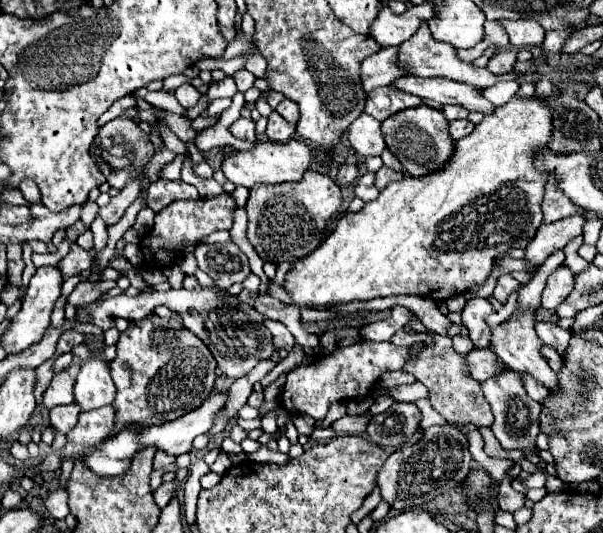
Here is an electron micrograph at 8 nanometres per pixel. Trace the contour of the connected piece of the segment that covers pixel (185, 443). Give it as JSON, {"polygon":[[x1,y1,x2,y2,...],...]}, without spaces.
{"polygon":[[213,394,209,400,205,400,197,410,193,410,191,414,185,414,177,420,171,420,171,422,165,422,165,424,157,424,157,426,139,426,139,424,129,424,125,428,121,428,113,438,105,438,103,442,99,444,75,444,75,442,67,442,63,446,63,452,65,452,65,458,71,458,73,462,75,460,81,460,81,464,85,468,89,468,93,474,97,476,123,476,129,472,131,468,131,460,137,452,145,450,145,448,155,448,155,450,161,450,165,454,171,454,171,456,181,456,181,454,187,454,191,450,191,442,195,436,199,434,205,434,209,432,209,428,213,426,213,416,219,408,225,406,225,400,227,396,225,394]]}

